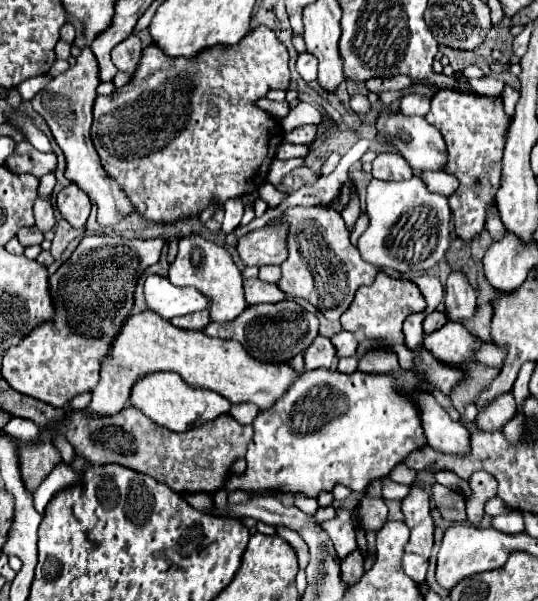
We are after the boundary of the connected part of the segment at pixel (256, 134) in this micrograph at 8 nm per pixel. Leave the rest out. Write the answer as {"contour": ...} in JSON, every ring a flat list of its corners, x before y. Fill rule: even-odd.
{"contour":[[258,26,252,34,244,36,244,40,240,40,236,46,230,46,230,48,214,46,214,48,202,52,194,60,186,60,186,58,174,58,172,60,172,58,164,56,154,44,150,44,142,54,142,60,140,60,130,84,126,84,124,88,118,88,112,96,96,96,94,122,92,122,92,142,98,150,98,156,102,160,104,170,126,190,126,194,130,196,130,200,136,206,136,212,140,216,144,216,146,220,156,220,156,222,174,222,180,216,192,216,192,214,200,214,202,210,206,210,212,196,216,196,218,204,224,206,226,200,242,198,244,194,254,192,258,186,262,186,266,182,268,168,270,168,272,160,276,158,276,148,282,142,284,132,282,132,282,126,278,122,274,122,274,118,268,116,268,112,260,110,254,102,258,98,264,98,268,90,276,90,276,88,286,90,288,84,290,84,288,50,268,26]]}

